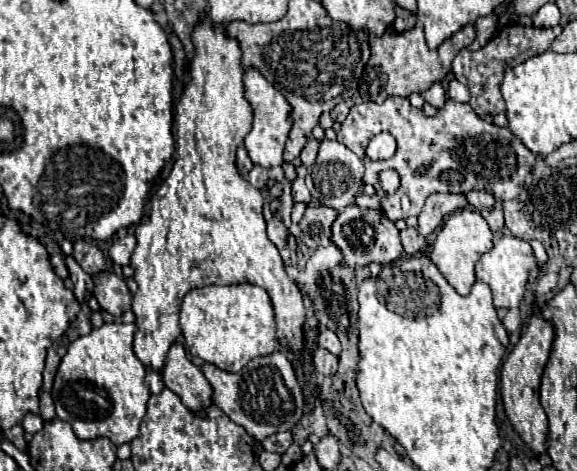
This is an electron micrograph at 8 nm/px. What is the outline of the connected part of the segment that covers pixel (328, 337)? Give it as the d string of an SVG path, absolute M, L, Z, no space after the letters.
M321 330L321 332L319 332L319 338L317 338L317 344L319 344L321 348L329 350L329 352L335 354L335 356L341 352L339 338L337 338L335 332L331 332L331 330Z

